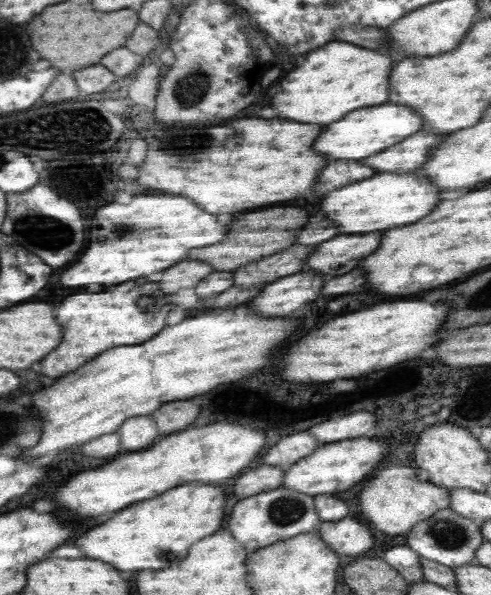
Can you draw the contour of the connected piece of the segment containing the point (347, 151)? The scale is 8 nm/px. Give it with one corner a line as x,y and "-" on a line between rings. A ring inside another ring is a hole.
382,105
382,107
366,107
362,111
352,111
346,119
332,123
328,131
322,131
322,139
318,139
318,151
322,155
330,155
330,159
366,159
374,153
380,153
398,141
410,137
420,131
422,119
408,107
402,105

